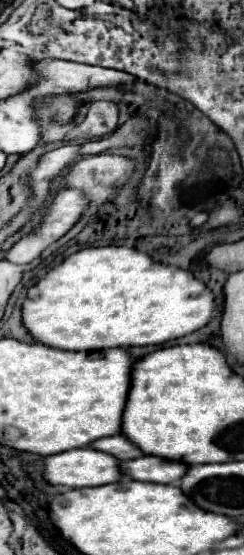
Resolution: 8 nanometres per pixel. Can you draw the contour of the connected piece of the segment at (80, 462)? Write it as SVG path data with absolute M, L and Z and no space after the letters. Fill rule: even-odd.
M92 448L68 450L44 460L44 478L50 484L64 484L70 488L102 486L124 478L120 460L112 454L104 454Z

